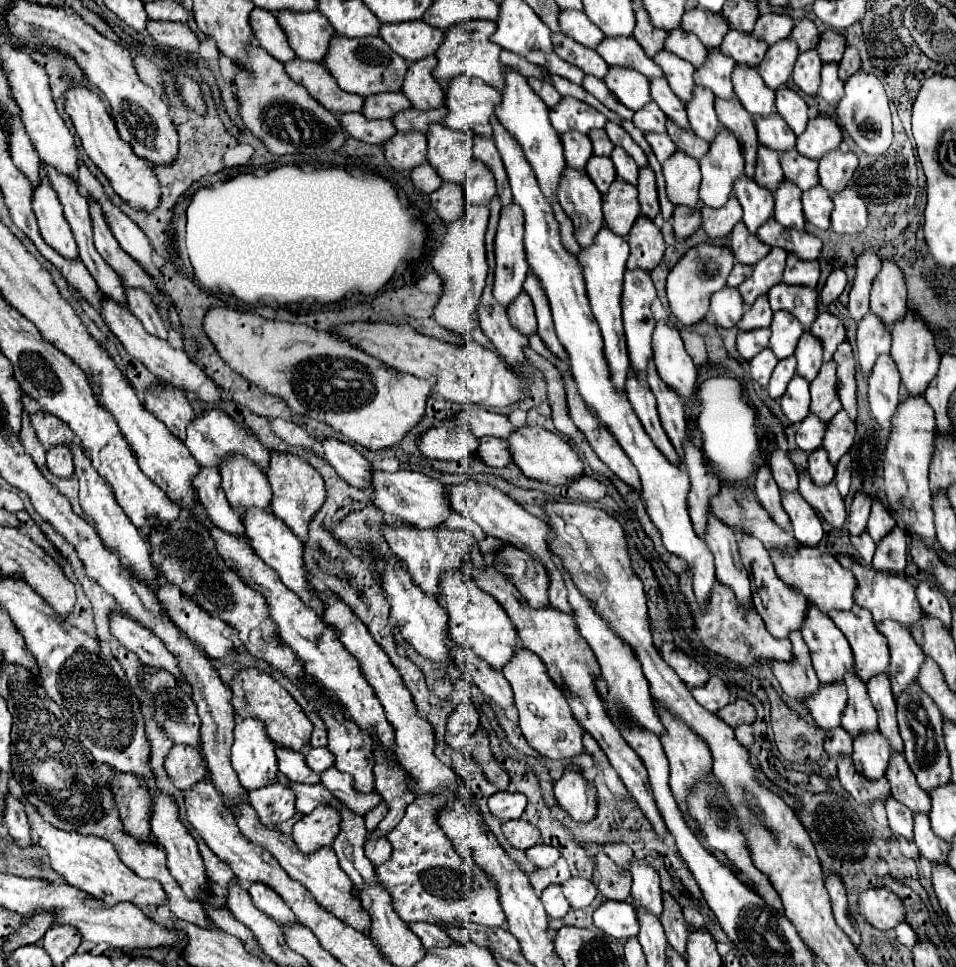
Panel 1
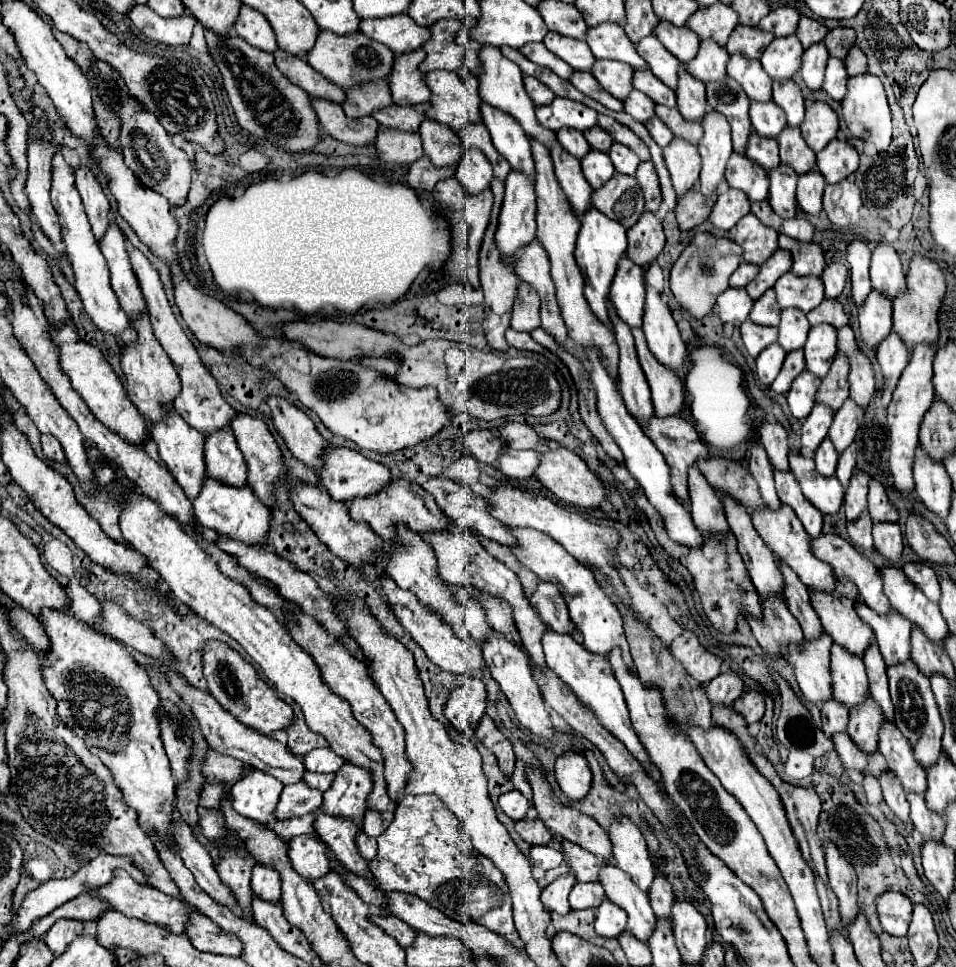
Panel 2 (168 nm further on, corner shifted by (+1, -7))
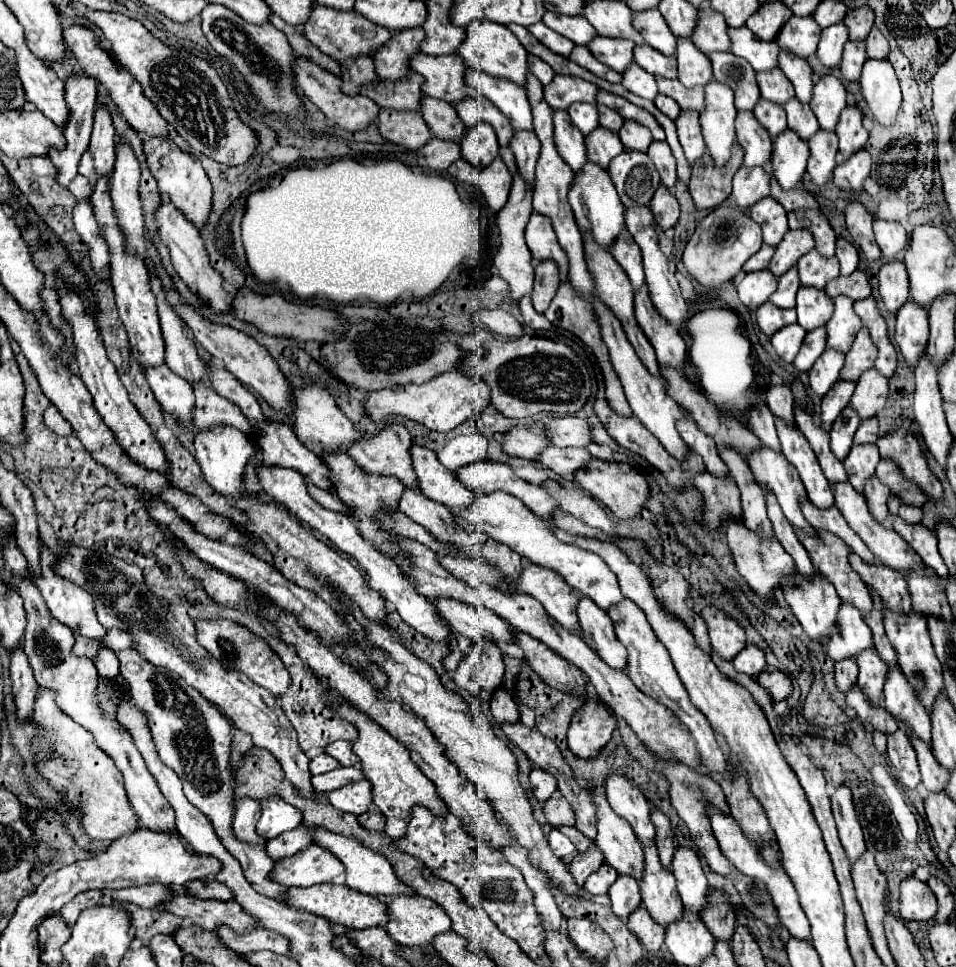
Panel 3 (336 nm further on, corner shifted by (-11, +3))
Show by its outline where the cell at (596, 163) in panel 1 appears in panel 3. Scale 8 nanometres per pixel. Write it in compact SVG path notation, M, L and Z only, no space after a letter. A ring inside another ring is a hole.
M598 127L590 135L586 135L586 157L596 165L608 167L608 163L622 151L624 151L624 145L618 133L612 133L610 129Z

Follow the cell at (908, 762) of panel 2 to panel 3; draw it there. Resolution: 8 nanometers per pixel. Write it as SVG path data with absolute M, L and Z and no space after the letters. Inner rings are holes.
M900 667L888 669L888 681L884 685L884 707L898 719L900 727L908 735L918 735L922 741L930 743L930 715L916 701L916 693L912 693L912 685L900 673Z

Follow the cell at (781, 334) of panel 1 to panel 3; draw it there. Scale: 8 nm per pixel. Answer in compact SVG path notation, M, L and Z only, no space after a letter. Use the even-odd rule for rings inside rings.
M800 287L796 301L798 325L802 325L806 331L814 331L816 327L826 325L834 313L834 301L826 295L824 289Z

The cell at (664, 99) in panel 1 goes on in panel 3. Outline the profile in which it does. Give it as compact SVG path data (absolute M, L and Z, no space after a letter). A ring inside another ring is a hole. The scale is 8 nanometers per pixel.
M636 45L634 47L634 61L644 67L648 73L652 75L662 75L666 79L676 79L678 71L676 71L676 57L668 57L662 55L660 51L652 49L650 45Z

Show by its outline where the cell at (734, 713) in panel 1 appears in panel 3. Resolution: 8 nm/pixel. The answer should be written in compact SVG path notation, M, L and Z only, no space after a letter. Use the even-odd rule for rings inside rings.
M766 667L764 673L760 673L758 683L764 685L764 689L772 695L774 701L782 701L792 693L792 679L788 673L776 669L776 667Z

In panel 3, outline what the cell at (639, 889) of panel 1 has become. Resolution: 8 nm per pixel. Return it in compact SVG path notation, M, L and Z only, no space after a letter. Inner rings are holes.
M610 773L606 777L606 795L612 809L632 825L636 837L650 845L654 841L654 825L650 821L648 799L620 773Z

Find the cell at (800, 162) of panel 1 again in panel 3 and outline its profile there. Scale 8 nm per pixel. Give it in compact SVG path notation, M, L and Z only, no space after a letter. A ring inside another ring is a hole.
M792 97L792 101L788 101L788 105L784 105L784 109L788 113L788 127L792 131L796 131L804 141L808 141L820 129L810 105L800 105L800 101L796 101L796 97Z

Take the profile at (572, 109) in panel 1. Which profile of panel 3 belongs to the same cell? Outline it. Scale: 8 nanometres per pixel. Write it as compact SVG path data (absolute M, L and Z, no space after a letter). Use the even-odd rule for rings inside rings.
M556 75L548 87L544 87L544 97L552 109L568 109L576 101L596 101L598 87L572 75Z

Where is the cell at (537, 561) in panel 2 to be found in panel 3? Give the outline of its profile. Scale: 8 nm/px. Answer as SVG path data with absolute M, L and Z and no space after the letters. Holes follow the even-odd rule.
M478 493L476 501L472 501L472 505L468 509L452 509L452 515L456 515L456 525L460 525L462 529L468 531L484 531L488 533L492 539L508 545L512 551L520 553L520 557L528 559L530 563L548 567L558 571L564 581L576 589L580 595L590 597L600 609L608 609L614 603L618 603L622 597L616 575L610 571L610 567L604 563L602 557L598 557L596 553L584 551L576 545L568 545L556 539L556 535L552 533L552 529L548 527L546 521L542 521L540 517L536 517L530 509L524 507L524 503L516 497L512 497L510 493Z

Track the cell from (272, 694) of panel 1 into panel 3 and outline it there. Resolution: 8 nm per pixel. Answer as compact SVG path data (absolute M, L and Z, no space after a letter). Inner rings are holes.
M200 619L194 625L196 625L196 641L214 657L218 657L226 669L234 669L248 675L256 685L268 689L276 697L280 697L290 687L290 673L262 637L250 633L246 627L228 619L212 619L212 621Z

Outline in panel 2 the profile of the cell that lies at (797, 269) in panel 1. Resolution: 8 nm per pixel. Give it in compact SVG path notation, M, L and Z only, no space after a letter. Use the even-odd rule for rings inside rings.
M780 235L780 247L788 249L792 253L792 273L798 277L816 275L820 277L826 263L822 249L816 243L796 243L794 239L788 239L786 235Z

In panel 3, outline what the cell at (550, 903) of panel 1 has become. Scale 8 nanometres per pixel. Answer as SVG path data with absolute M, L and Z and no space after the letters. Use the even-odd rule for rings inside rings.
M594 843L588 851L578 853L578 855L572 859L572 863L570 863L570 873L574 875L574 879L576 879L578 885L584 885L586 877L588 877L594 869L598 869L602 863L604 863L604 855L600 853L600 849L596 849L596 843Z

